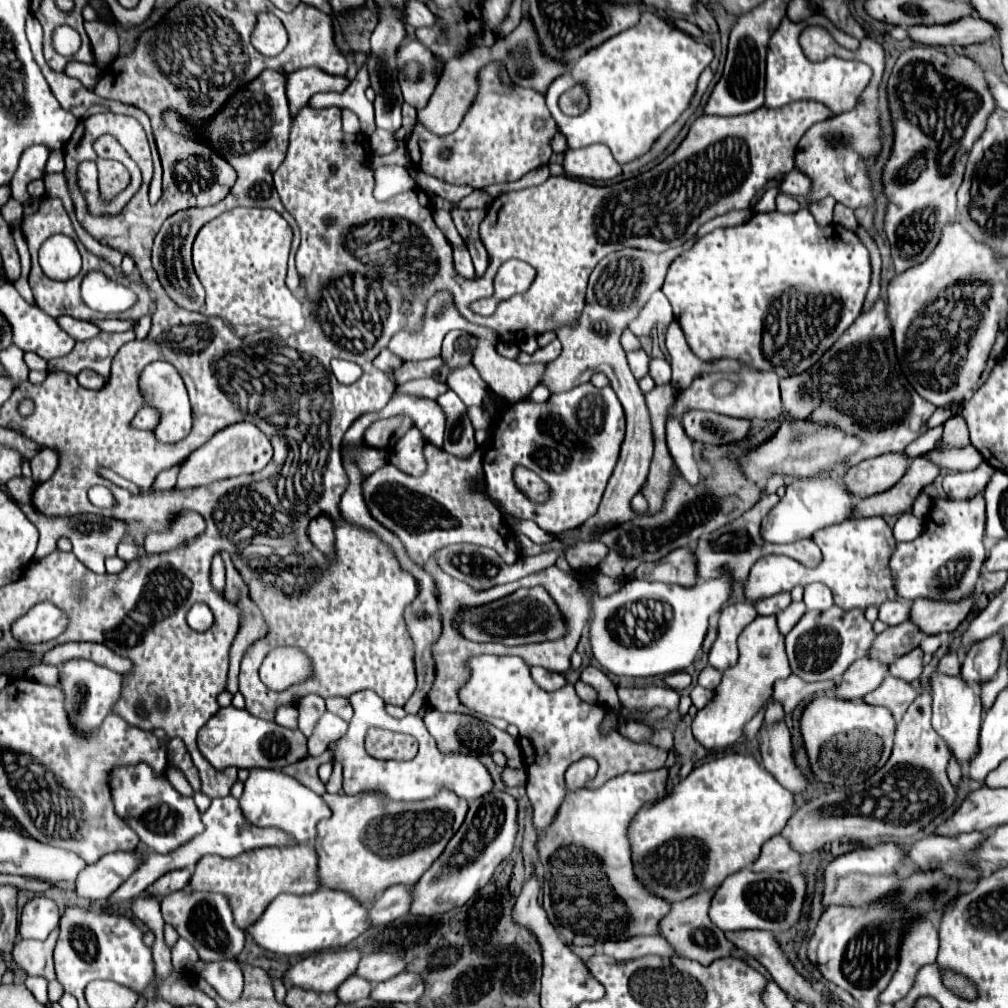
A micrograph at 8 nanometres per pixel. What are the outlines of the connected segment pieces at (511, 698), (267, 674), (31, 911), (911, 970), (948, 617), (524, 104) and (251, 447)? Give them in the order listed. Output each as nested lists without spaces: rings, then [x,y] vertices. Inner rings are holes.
[[[479,655],[469,661],[469,669],[471,679],[459,691],[461,703],[481,715],[499,717],[519,727],[519,745],[529,773],[527,795],[533,805],[533,823],[537,831],[543,831],[553,821],[553,815],[565,795],[563,775],[571,763],[583,757],[593,757],[599,761],[603,767],[603,779],[591,781],[587,785],[591,789],[601,787],[605,781],[627,771],[655,771],[665,765],[667,751],[661,751],[653,745],[637,745],[619,733],[601,735],[599,725],[605,717],[605,707],[581,701],[571,683],[561,687],[557,693],[547,693],[533,685],[531,673],[523,671],[529,667],[525,667],[525,663],[521,663],[517,657]]]
[[[281,649],[271,651],[261,665],[261,681],[273,689],[283,691],[295,683],[305,681],[311,675],[311,663],[299,649]]]
[[[33,897],[23,907],[19,917],[19,935],[23,939],[47,939],[47,935],[59,925],[59,905],[49,897]]]
[[[921,923],[921,927],[913,927],[913,935],[905,939],[905,947],[901,947],[901,963],[897,975],[889,983],[889,987],[881,993],[881,1003],[897,1003],[901,1001],[913,985],[915,975],[923,965],[935,963],[939,953],[939,933],[933,923]]]
[[[969,595],[959,601],[933,601],[933,599],[915,599],[911,621],[927,631],[927,635],[943,635],[955,631],[963,619],[969,615],[975,603],[975,595]]]
[[[493,61],[481,71],[481,99],[473,103],[473,111],[465,115],[461,127],[453,135],[437,137],[429,135],[429,131],[413,135],[413,149],[409,149],[409,153],[415,167],[449,183],[483,189],[493,183],[517,181],[549,161],[551,149],[547,141],[557,133],[557,123],[545,105],[545,95],[535,89],[505,85],[499,77],[499,67],[501,61]],[[537,117],[545,119],[543,131],[533,129],[533,119]],[[443,151],[447,151],[449,157],[443,157]]]
[[[235,423],[225,427],[223,431],[219,431],[207,445],[203,445],[199,451],[195,451],[183,465],[173,467],[169,471],[163,471],[159,475],[159,483],[155,483],[155,489],[161,489],[161,485],[175,485],[175,489],[193,489],[193,487],[203,487],[203,485],[211,485],[215,481],[223,481],[223,479],[233,479],[239,475],[251,475],[261,471],[273,457],[273,447],[269,443],[269,439],[251,423]]]

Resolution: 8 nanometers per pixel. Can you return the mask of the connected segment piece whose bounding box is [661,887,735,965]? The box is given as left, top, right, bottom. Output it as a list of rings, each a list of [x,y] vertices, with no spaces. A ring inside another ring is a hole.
[[[717,887],[703,889],[685,901],[673,903],[673,911],[669,911],[669,915],[665,915],[665,919],[661,921],[663,937],[667,937],[669,943],[673,947],[677,947],[677,951],[681,951],[681,955],[695,959],[701,965],[709,965],[721,957],[729,957],[729,949],[735,947],[727,941],[725,933],[717,925],[713,925],[713,921],[709,919],[709,907],[711,907],[711,899],[713,899],[715,891],[717,891]]]

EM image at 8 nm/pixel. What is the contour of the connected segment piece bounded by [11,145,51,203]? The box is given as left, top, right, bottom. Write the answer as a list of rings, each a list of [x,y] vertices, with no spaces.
[[[31,145],[23,151],[21,161],[19,161],[19,169],[11,181],[13,199],[17,199],[19,203],[25,203],[29,199],[27,183],[31,179],[43,179],[49,155],[51,155],[51,149],[45,145]]]

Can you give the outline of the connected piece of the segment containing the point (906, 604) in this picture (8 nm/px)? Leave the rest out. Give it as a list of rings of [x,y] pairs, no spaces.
[[[885,601],[879,607],[879,619],[887,625],[899,625],[911,615],[911,601]]]

